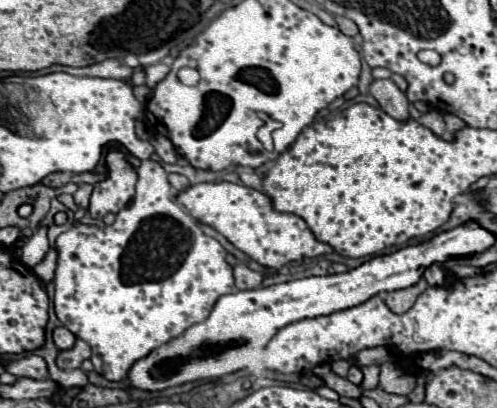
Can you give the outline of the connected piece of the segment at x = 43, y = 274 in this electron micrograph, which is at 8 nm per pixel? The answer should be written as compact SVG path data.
M50 249L50 251L46 253L46 257L32 269L40 281L44 281L44 283L50 283L50 281L52 281L54 271L56 271L56 259L58 259L56 249Z

